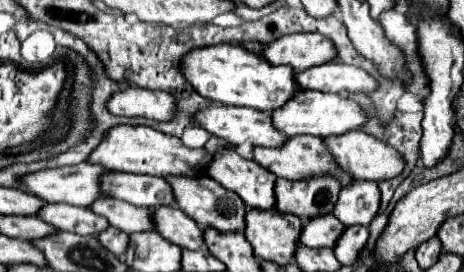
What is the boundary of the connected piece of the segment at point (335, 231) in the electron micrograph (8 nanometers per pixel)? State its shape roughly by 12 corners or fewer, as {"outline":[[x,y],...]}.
{"outline":[[335,216],[305,224],[301,244],[335,248],[345,226]]}

